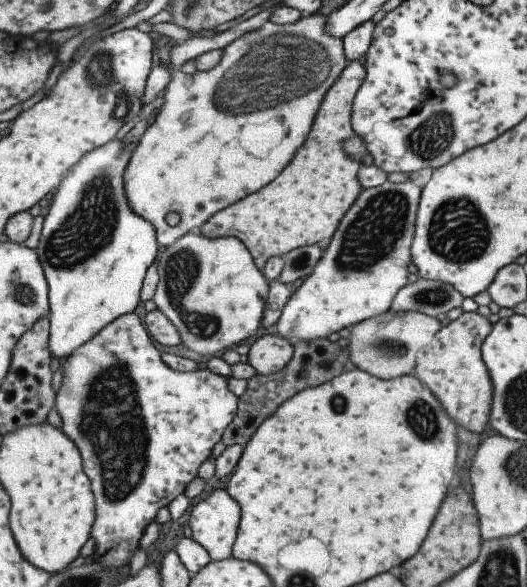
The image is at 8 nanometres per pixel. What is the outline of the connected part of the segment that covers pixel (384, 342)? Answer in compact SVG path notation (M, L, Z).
M386 310L376 317L352 325L346 339L347 360L350 360L357 369L380 380L412 374L417 352L432 340L439 328L440 323L436 317L423 312L406 311L394 314Z

